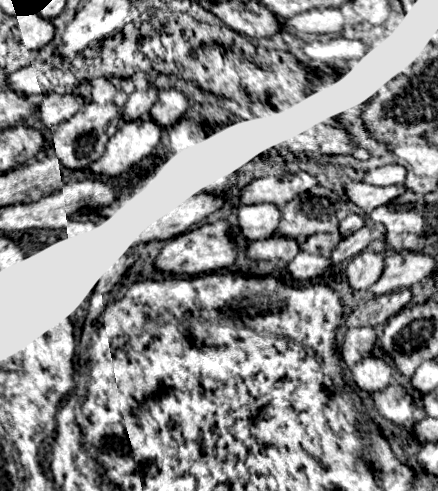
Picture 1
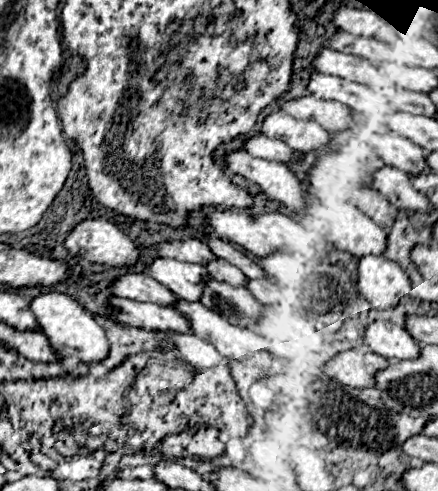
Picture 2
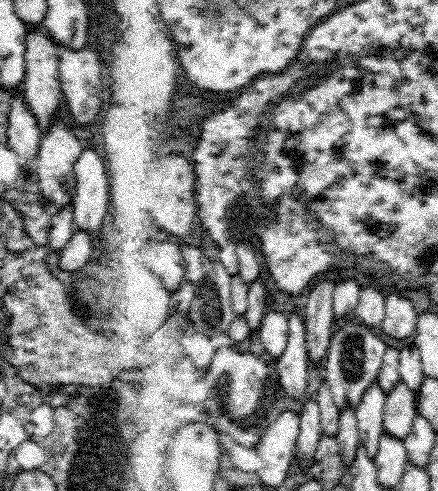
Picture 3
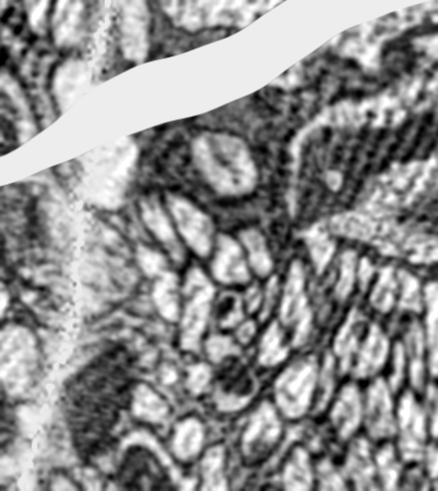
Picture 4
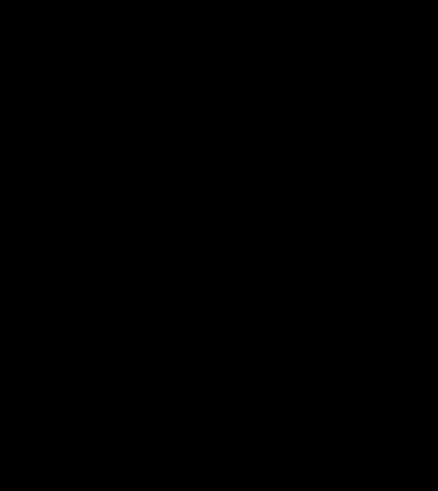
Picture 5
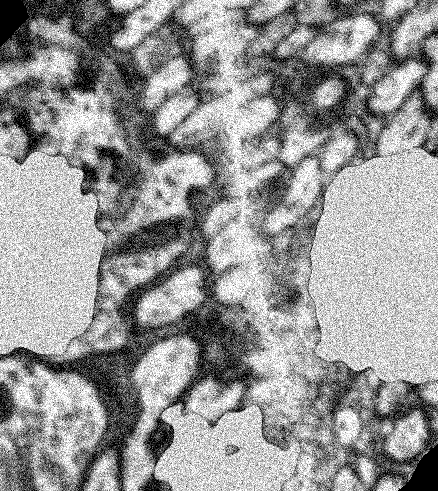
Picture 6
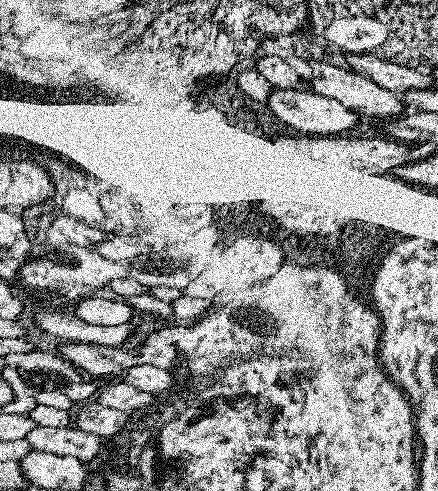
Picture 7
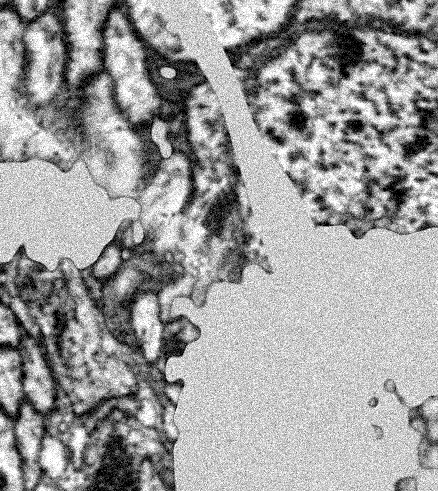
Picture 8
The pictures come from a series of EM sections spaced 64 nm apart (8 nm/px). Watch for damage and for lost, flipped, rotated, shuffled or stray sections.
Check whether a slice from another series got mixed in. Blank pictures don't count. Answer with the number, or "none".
none

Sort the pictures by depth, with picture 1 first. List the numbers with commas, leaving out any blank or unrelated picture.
1, 8, 3, 7, 6, 2, 4

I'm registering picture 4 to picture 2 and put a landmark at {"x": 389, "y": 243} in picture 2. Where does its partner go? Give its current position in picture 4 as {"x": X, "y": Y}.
{"x": 298, "y": 430}

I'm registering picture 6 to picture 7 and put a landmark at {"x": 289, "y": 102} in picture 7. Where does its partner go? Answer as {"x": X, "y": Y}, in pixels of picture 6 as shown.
{"x": 243, "y": 376}

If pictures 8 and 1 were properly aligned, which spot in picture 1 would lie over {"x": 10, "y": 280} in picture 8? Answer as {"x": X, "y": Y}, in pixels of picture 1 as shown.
{"x": 141, "y": 4}

